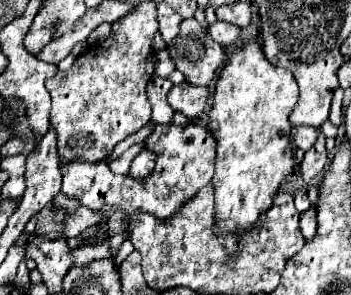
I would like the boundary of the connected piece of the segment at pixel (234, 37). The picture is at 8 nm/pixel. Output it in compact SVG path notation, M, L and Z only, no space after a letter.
M223 21L209 23L209 35L211 35L217 43L221 43L223 47L239 45L239 41L241 41L241 29L235 27L235 25L223 23Z

